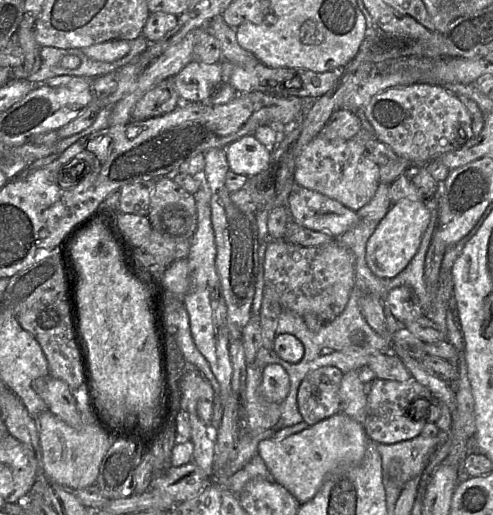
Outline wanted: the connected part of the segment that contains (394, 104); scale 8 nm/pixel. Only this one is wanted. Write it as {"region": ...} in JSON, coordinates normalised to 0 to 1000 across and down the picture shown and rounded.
{"region":[[[872,161],[795,169],[761,184],[736,210],[734,231],[748,239],[763,268],[838,318],[866,318],[927,291],[961,264],[957,225],[931,188]]]}

